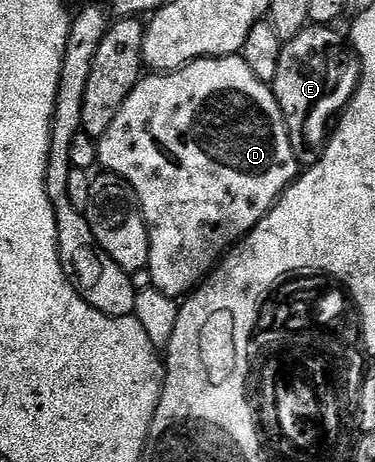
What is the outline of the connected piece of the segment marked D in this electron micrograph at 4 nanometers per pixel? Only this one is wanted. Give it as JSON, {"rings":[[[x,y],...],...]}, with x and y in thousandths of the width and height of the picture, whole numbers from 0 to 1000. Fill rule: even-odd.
{"rings":[[[643,117],[632,119],[589,119],[584,128],[528,128],[517,136],[491,141],[477,154],[435,154],[429,158],[389,158],[371,171],[368,182],[352,193],[352,201],[341,201],[341,210],[331,219],[331,227],[320,227],[320,245],[309,245],[309,262],[299,262],[299,271],[288,271],[288,288],[277,288],[261,303],[261,348],[275,372],[315,379],[325,385],[325,394],[344,396],[347,407],[363,418],[368,439],[379,446],[379,468],[389,481],[389,494],[395,496],[395,513],[400,515],[400,576],[397,582],[405,591],[405,608],[411,610],[408,623],[427,634],[445,639],[453,647],[467,652],[483,649],[488,643],[507,636],[520,621],[536,615],[539,606],[581,576],[587,563],[600,554],[603,545],[616,535],[632,530],[632,526],[651,515],[659,500],[669,500],[707,465],[731,450],[731,439],[741,429],[757,420],[773,405],[773,398],[795,385],[800,377],[800,357],[789,348],[789,340],[779,331],[779,305],[773,303],[773,290],[763,277],[763,264],[757,262],[757,245],[747,236],[747,227],[736,219],[731,208],[728,186],[704,175],[693,175],[693,167],[683,167],[683,158],[672,158],[672,149],[661,149],[656,134],[645,130]]]}

